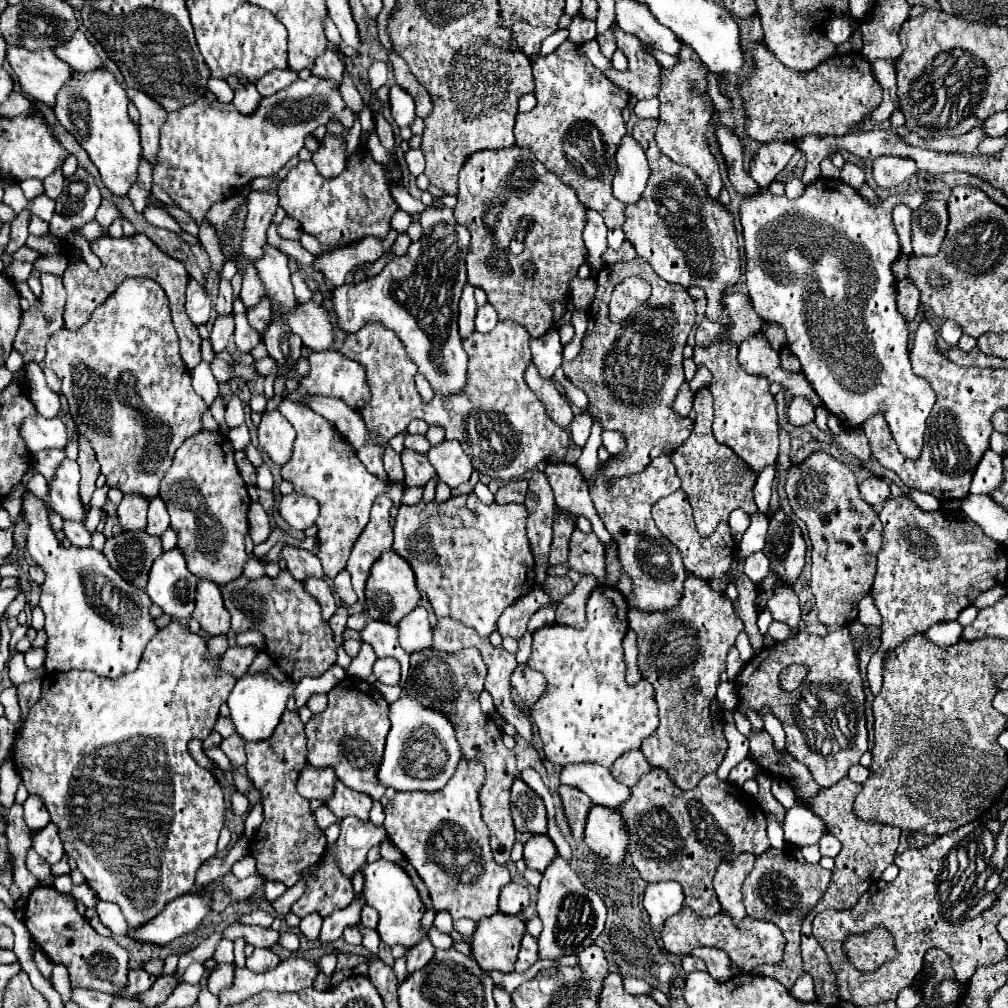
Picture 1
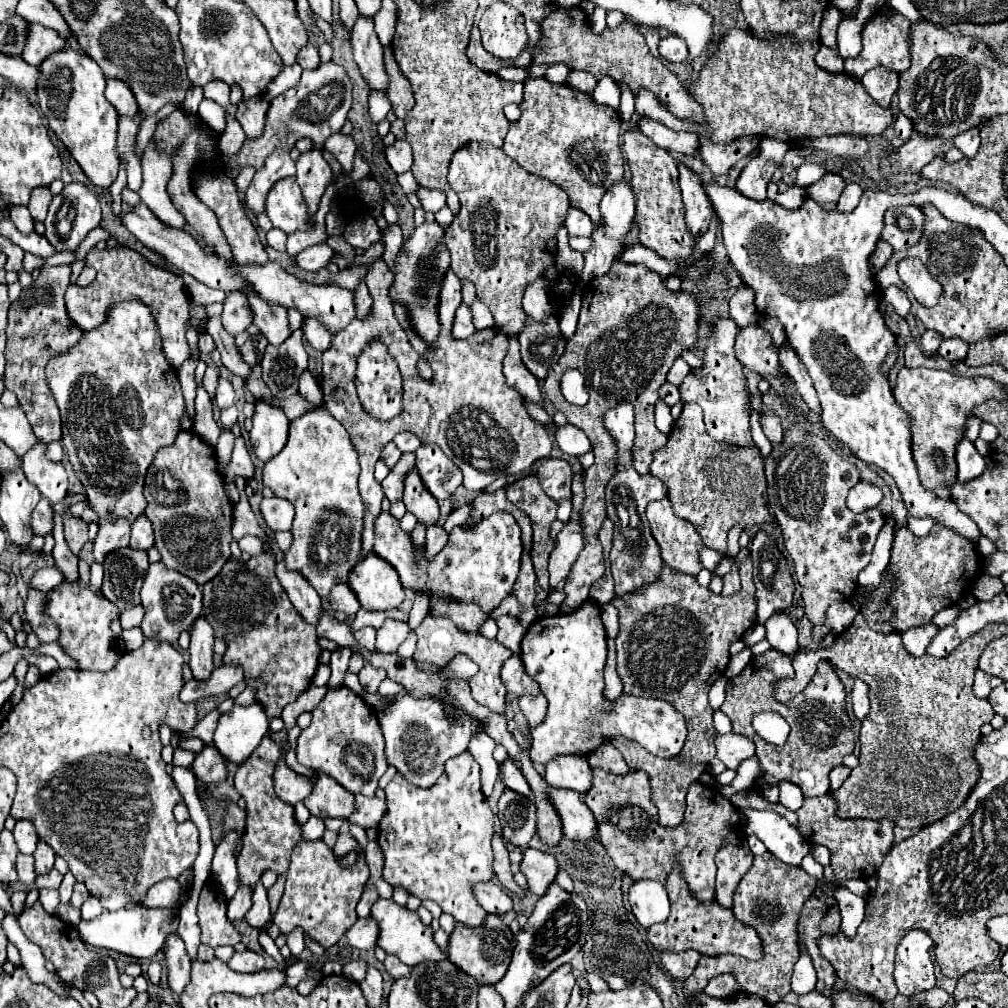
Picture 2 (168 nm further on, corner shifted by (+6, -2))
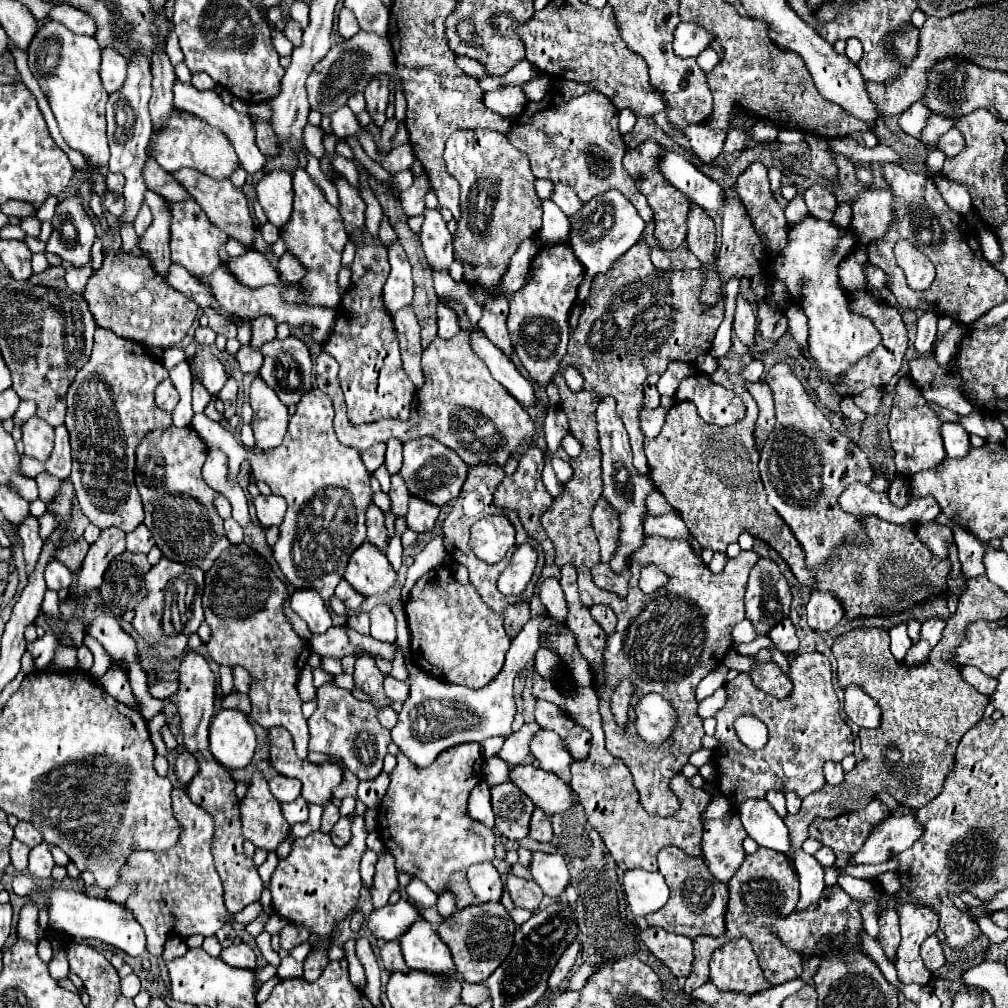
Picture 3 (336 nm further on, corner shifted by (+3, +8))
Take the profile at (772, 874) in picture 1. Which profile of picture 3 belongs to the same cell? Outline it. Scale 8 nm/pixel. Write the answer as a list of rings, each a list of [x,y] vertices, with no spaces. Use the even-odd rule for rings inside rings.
[[[758,848],[754,854],[746,856],[742,866],[738,868],[738,872],[730,878],[728,882],[728,892],[730,892],[730,900],[728,900],[728,910],[724,916],[724,924],[726,924],[726,932],[720,938],[708,938],[708,936],[696,936],[692,940],[694,944],[694,962],[692,962],[692,972],[686,978],[684,984],[684,992],[692,994],[692,990],[700,988],[702,984],[706,984],[708,978],[708,962],[710,956],[716,948],[724,946],[726,942],[730,942],[736,936],[746,936],[752,942],[752,948],[758,956],[760,968],[766,976],[766,980],[770,984],[784,984],[788,980],[794,980],[802,974],[802,956],[790,948],[786,948],[784,944],[780,944],[772,932],[770,926],[788,916],[790,912],[794,912],[796,902],[800,898],[800,890],[798,890],[798,876],[794,874],[794,870],[790,868],[788,860],[784,854],[770,850],[770,848]]]

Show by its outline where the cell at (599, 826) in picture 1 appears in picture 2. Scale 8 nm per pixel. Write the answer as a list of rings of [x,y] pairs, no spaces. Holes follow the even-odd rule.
[[[549,788],[549,798],[563,820],[563,836],[569,840],[589,842],[597,838],[597,822],[583,798],[573,790]]]

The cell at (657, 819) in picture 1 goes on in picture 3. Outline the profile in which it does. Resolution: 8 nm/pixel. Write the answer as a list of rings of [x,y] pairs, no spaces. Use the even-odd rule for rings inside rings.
[[[536,674],[534,696],[548,700],[548,702],[560,706],[562,710],[568,710],[568,716],[592,734],[592,746],[590,746],[588,758],[580,760],[580,762],[572,762],[572,766],[570,766],[570,772],[572,772],[570,788],[576,792],[578,802],[582,804],[590,826],[600,834],[600,838],[604,840],[608,852],[612,854],[612,858],[616,860],[618,866],[644,868],[648,872],[656,872],[658,870],[656,854],[666,846],[678,846],[684,852],[688,852],[690,856],[702,854],[700,842],[702,842],[704,824],[700,822],[700,814],[704,812],[706,804],[712,800],[712,796],[708,792],[704,792],[702,788],[692,788],[682,774],[676,774],[676,778],[672,778],[672,782],[670,782],[670,790],[680,798],[680,810],[674,814],[674,818],[650,816],[638,800],[638,792],[634,788],[630,770],[626,768],[626,764],[620,758],[612,756],[604,746],[604,730],[602,730],[598,698],[596,698],[594,688],[578,686],[568,696],[564,696],[564,694],[560,694],[560,690],[556,688],[554,682],[544,680],[540,674]]]

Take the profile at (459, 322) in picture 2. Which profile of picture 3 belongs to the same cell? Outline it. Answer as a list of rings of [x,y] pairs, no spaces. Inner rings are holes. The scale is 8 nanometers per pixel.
[[[440,304],[436,314],[438,314],[438,336],[440,338],[452,338],[454,334],[460,332],[458,318],[456,318],[456,314],[450,308],[446,308],[446,306]]]

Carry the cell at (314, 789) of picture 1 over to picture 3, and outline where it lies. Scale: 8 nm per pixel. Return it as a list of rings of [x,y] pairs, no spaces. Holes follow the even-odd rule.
[[[274,776],[270,782],[268,782],[268,788],[272,792],[272,796],[278,800],[278,802],[292,802],[300,796],[300,780],[294,780],[294,778],[284,778],[284,776]]]

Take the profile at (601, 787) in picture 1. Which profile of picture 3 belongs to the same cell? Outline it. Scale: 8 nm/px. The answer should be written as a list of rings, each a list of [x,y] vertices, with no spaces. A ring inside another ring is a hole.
[[[538,730],[532,736],[530,750],[534,758],[540,762],[540,768],[552,774],[558,774],[560,778],[568,778],[568,770],[572,764],[572,756],[566,750],[562,738],[552,730]]]

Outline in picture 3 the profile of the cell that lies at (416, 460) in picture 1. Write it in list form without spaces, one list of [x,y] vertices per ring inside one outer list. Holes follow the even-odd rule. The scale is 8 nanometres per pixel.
[[[412,496],[410,498],[410,510],[406,514],[406,526],[418,534],[424,534],[424,532],[432,532],[434,530],[434,524],[436,524],[436,518],[440,514],[440,508]]]

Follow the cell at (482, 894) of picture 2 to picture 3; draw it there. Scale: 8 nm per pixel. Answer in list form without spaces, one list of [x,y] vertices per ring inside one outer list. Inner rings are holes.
[[[490,862],[474,864],[468,870],[468,882],[478,902],[498,902],[502,896],[502,880]]]

